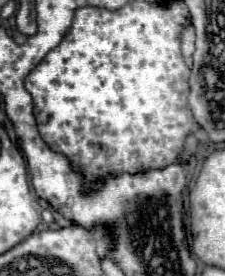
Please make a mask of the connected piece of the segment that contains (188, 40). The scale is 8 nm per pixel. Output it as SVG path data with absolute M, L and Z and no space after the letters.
M192 27L184 29L184 33L182 33L182 53L184 53L186 63L188 63L188 65L193 65L194 29L192 29Z

